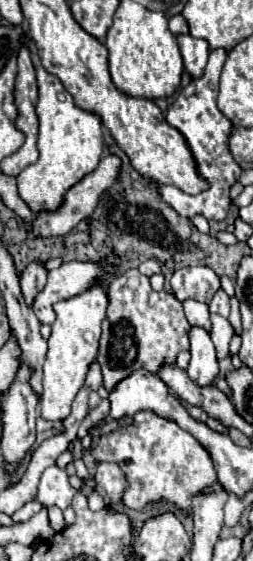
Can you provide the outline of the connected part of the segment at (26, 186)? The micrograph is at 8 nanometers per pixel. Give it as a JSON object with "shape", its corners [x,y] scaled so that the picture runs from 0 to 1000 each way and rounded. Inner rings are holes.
{"shape":[[[91,71],[107,86],[130,93],[130,118],[146,125],[154,143],[154,182],[146,182],[146,207],[154,207],[154,285],[107,296],[67,314],[75,349],[107,360],[130,378],[154,374],[217,374],[249,360],[249,346],[296,332],[336,310],[368,307],[407,275],[407,235],[399,235],[399,210],[368,200],[336,200],[289,185],[281,168],[249,157],[241,143],[194,132],[146,100],[138,82],[123,71]]]}

